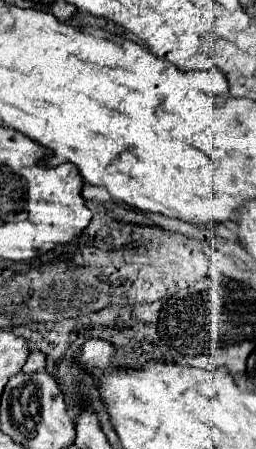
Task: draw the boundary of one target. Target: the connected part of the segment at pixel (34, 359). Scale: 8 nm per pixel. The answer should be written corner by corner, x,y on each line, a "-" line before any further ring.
32,351
28,355
26,365
22,367
22,373
38,373
38,371
44,371
44,353

